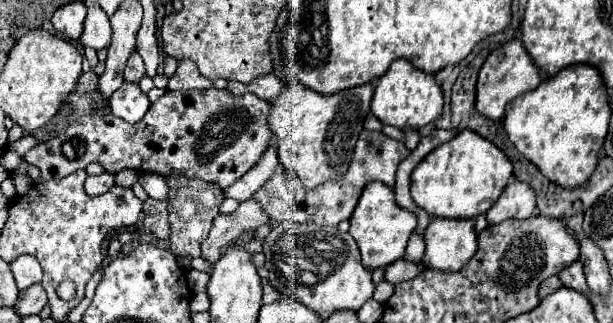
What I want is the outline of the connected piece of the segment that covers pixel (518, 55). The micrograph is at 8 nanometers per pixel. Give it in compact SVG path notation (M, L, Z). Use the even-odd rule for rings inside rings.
M515 38L511 42L505 42L503 46L499 46L499 54L501 56L495 58L495 50L493 50L487 56L485 64L479 70L479 78L477 78L477 86L475 86L477 88L475 90L475 110L491 120L501 120L507 102L517 98L519 94L525 94L525 92L537 88L537 84L541 84L539 70L533 64L527 50L523 48L521 40Z

